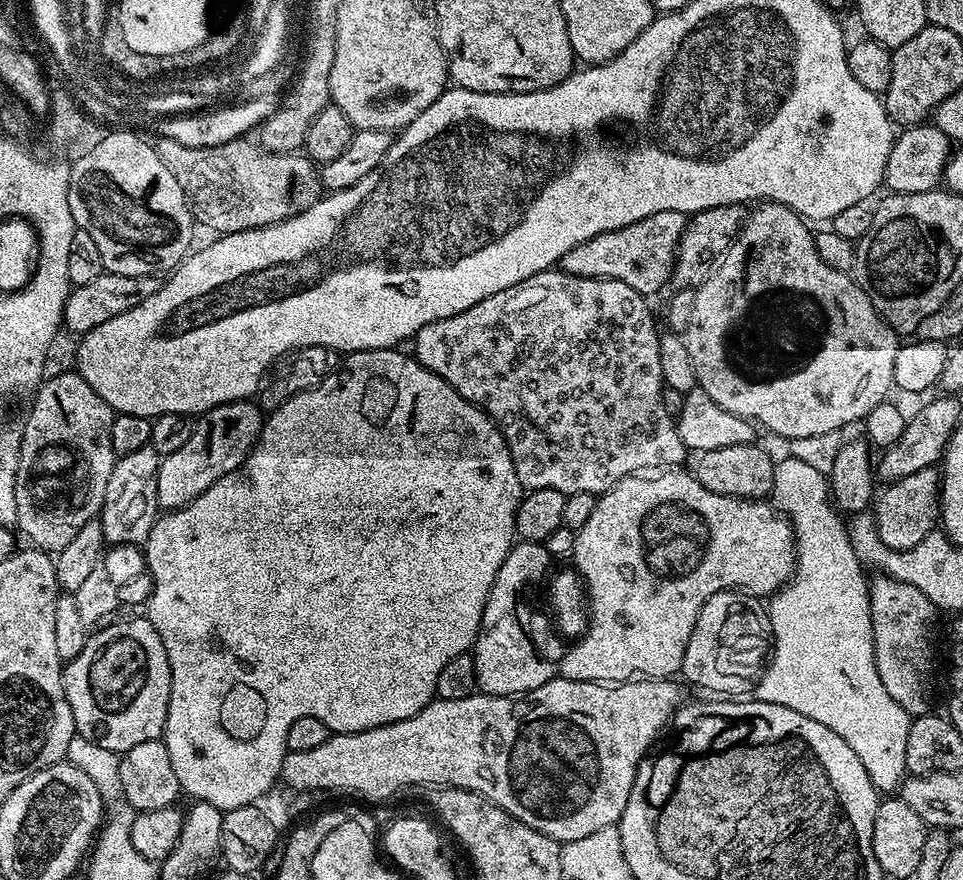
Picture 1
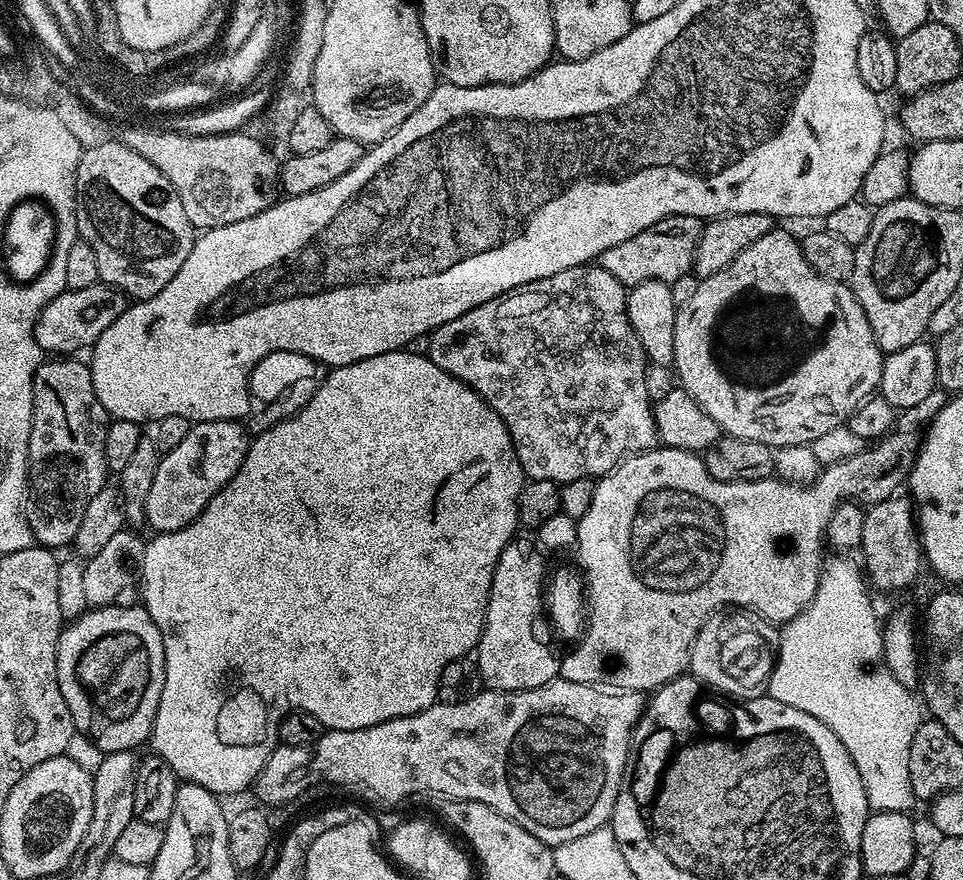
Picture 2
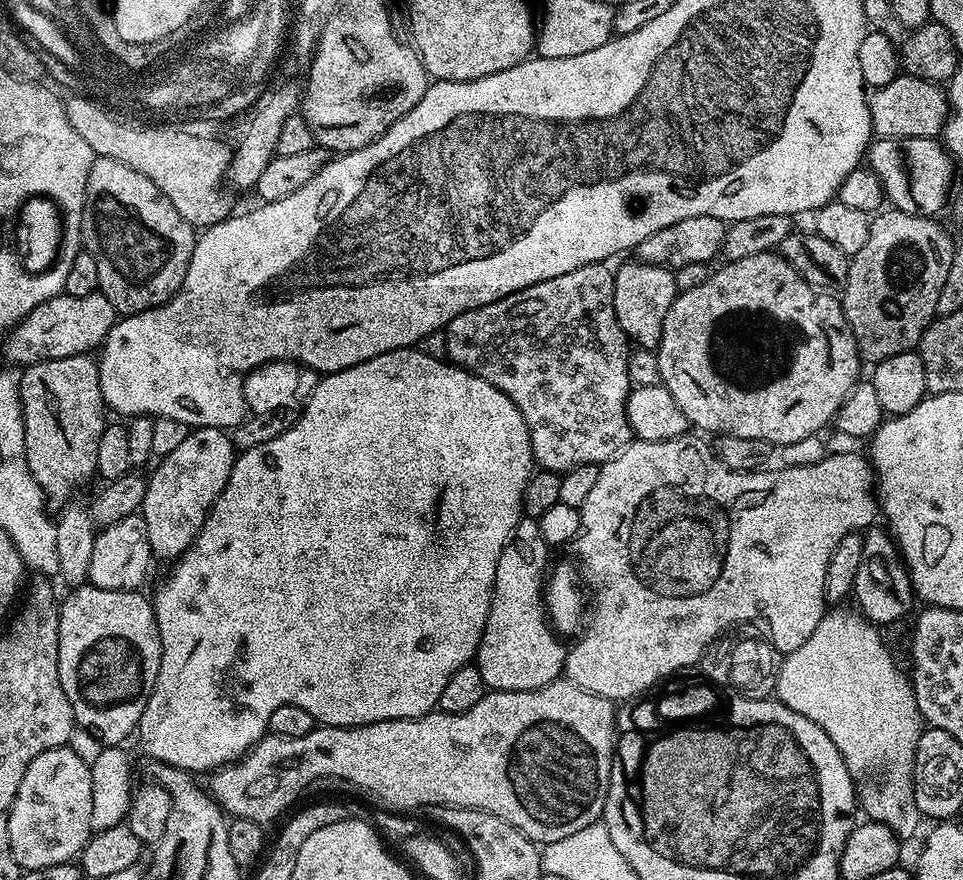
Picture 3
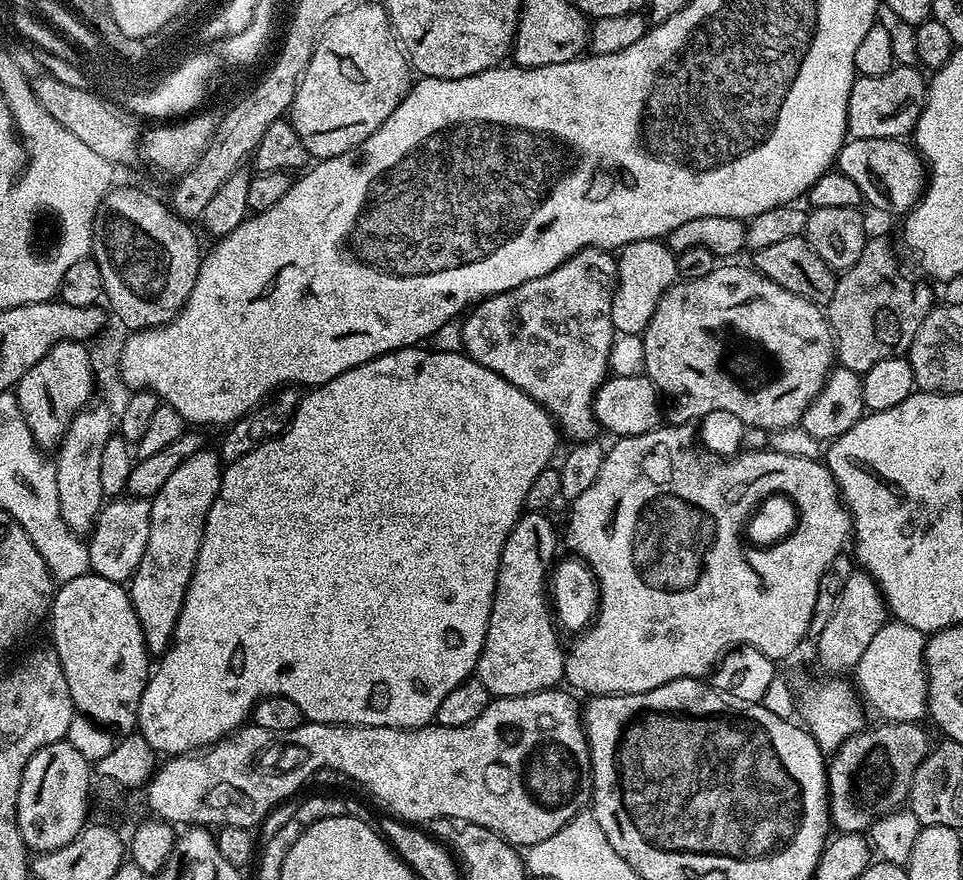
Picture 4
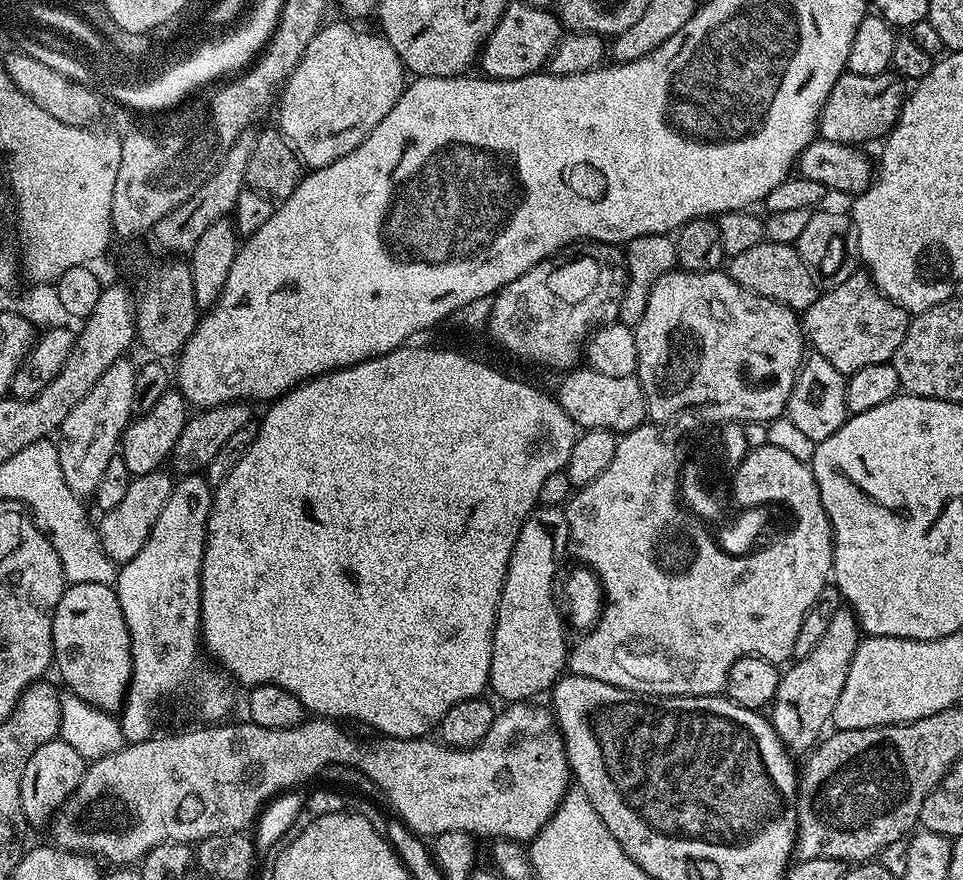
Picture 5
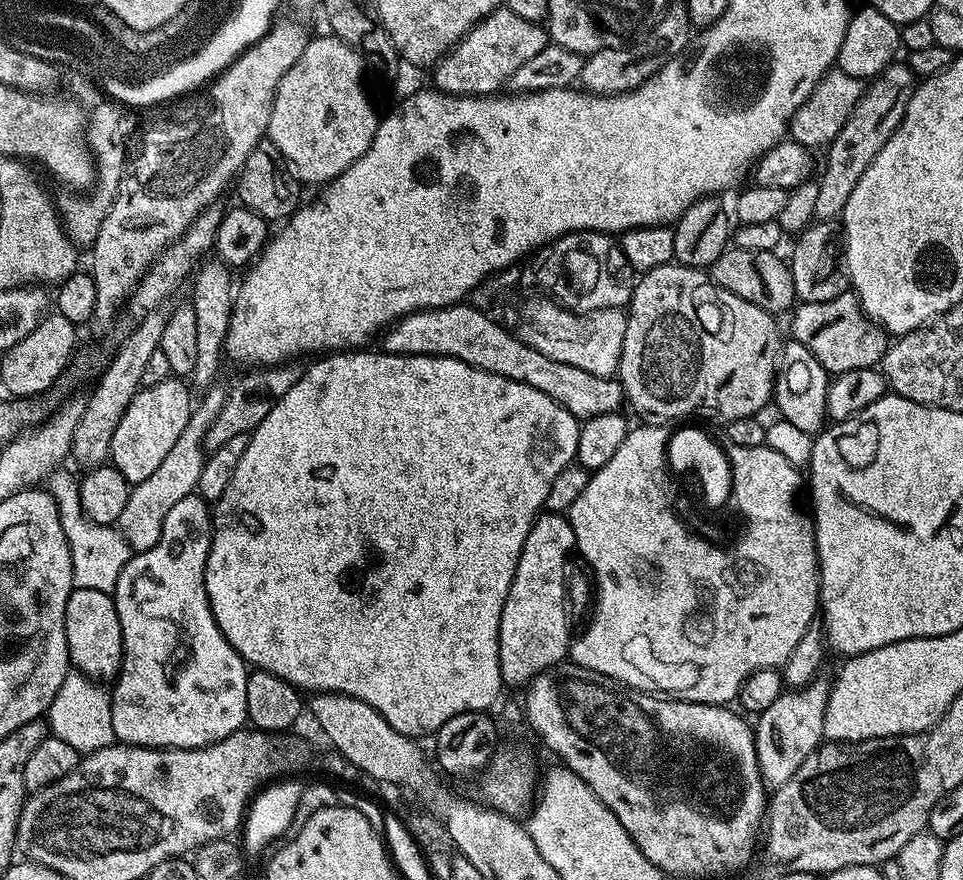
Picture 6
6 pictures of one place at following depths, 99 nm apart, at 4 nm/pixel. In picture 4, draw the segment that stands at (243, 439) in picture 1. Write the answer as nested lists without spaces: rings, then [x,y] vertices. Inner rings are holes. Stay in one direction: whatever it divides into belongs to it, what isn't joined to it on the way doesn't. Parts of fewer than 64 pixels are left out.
[[[208,451],[190,454],[190,458],[166,478],[162,490],[151,497],[148,545],[130,581],[130,595],[144,630],[144,641],[152,654],[163,654],[172,643],[174,626],[202,546],[208,511],[220,489],[222,461],[215,451]]]

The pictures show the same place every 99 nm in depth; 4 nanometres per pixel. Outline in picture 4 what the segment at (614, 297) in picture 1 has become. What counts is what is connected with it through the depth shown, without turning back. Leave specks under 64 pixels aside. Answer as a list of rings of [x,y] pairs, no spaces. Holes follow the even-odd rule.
[[[583,248],[562,262],[562,266],[550,270],[550,274],[522,282],[522,286],[514,286],[514,290],[481,299],[463,317],[464,325],[460,328],[464,355],[486,366],[486,370],[494,370],[494,374],[506,378],[506,382],[518,386],[518,390],[534,398],[534,402],[538,402],[550,413],[557,429],[563,435],[565,432],[572,442],[596,440],[598,436],[592,403],[596,391],[610,375],[610,350],[612,341],[618,335],[610,318],[610,306],[616,293],[616,262],[617,257],[611,251]]]

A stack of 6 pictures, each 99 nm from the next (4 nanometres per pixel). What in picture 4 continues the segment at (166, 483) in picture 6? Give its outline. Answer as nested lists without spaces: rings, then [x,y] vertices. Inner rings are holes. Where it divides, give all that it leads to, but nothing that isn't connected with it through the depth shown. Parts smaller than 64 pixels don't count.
[[[123,495],[105,503],[100,512],[96,515],[90,535],[87,537],[88,546],[88,567],[102,578],[119,580],[121,582],[131,581],[132,576],[138,570],[138,562],[142,562],[142,554],[146,554],[148,535],[150,534],[150,510],[152,509],[151,499],[143,496]]]

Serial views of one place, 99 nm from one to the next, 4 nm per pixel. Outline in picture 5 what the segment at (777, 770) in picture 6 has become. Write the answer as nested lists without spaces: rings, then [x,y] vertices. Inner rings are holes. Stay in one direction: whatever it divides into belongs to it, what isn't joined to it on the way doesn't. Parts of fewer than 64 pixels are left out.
[[[841,606],[837,608],[834,618],[830,618],[830,626],[822,634],[818,646],[781,671],[776,699],[770,705],[770,719],[772,729],[780,735],[789,752],[807,753],[816,747],[825,731],[823,728],[829,727],[834,706],[838,706],[838,694],[842,694],[842,686],[846,686],[846,674],[850,674],[850,662],[854,662],[854,650],[861,639],[855,612]]]

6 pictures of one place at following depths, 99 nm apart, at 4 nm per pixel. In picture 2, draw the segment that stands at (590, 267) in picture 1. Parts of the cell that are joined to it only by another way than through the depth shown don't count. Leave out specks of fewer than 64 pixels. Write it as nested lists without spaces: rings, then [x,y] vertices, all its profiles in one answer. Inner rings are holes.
[[[674,214],[670,218],[662,218],[654,222],[654,226],[646,226],[642,234],[634,234],[634,238],[618,242],[618,246],[610,246],[610,250],[599,256],[598,263],[626,286],[651,280],[670,286],[678,278],[693,271],[698,242],[702,238],[704,226],[705,221],[701,217],[690,214]]]

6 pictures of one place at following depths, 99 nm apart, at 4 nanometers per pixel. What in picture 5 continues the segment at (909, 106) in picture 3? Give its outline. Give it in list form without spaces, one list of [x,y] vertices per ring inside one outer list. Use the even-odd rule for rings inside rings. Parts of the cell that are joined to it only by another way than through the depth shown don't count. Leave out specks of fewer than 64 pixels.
[[[845,71],[844,75],[838,78],[834,90],[830,90],[824,108],[820,112],[819,139],[853,146],[863,145],[863,140],[879,141],[887,137],[892,127],[896,125],[900,107],[904,105],[905,99],[905,81],[891,71],[877,76],[863,76]]]

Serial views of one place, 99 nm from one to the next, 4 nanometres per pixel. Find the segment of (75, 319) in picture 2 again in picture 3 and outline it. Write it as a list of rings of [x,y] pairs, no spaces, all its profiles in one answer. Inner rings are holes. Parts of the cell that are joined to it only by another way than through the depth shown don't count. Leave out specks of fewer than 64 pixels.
[[[98,290],[85,296],[55,296],[30,310],[3,337],[4,356],[9,360],[5,361],[12,366],[27,366],[54,358],[83,356],[103,345],[117,319],[116,309]]]

